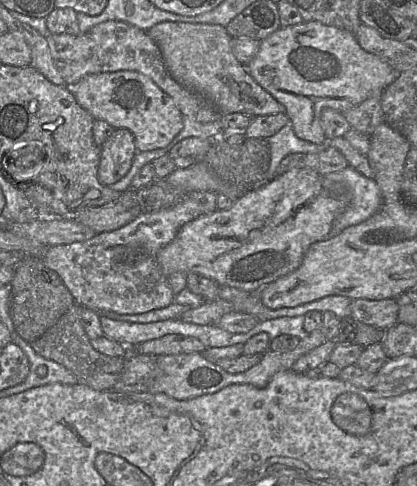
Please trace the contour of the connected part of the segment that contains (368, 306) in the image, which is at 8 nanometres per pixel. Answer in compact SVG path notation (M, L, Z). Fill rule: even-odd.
M399 298L355 299L351 302L350 316L367 325L388 330L398 323L399 310Z

